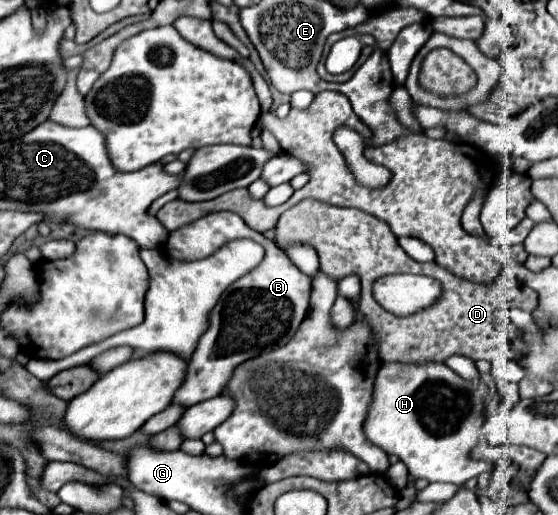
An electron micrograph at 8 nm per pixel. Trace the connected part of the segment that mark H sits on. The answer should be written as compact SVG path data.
M384 363L374 379L374 397L364 421L364 435L386 455L400 457L414 479L464 485L468 479L492 469L490 463L468 457L478 441L486 409L486 391L458 377L444 363Z

